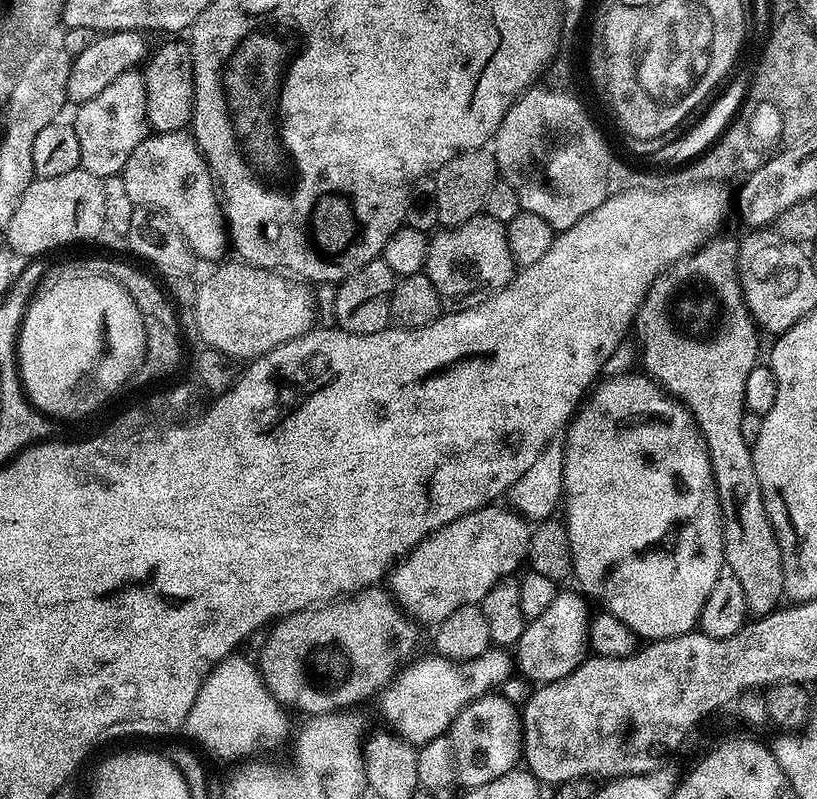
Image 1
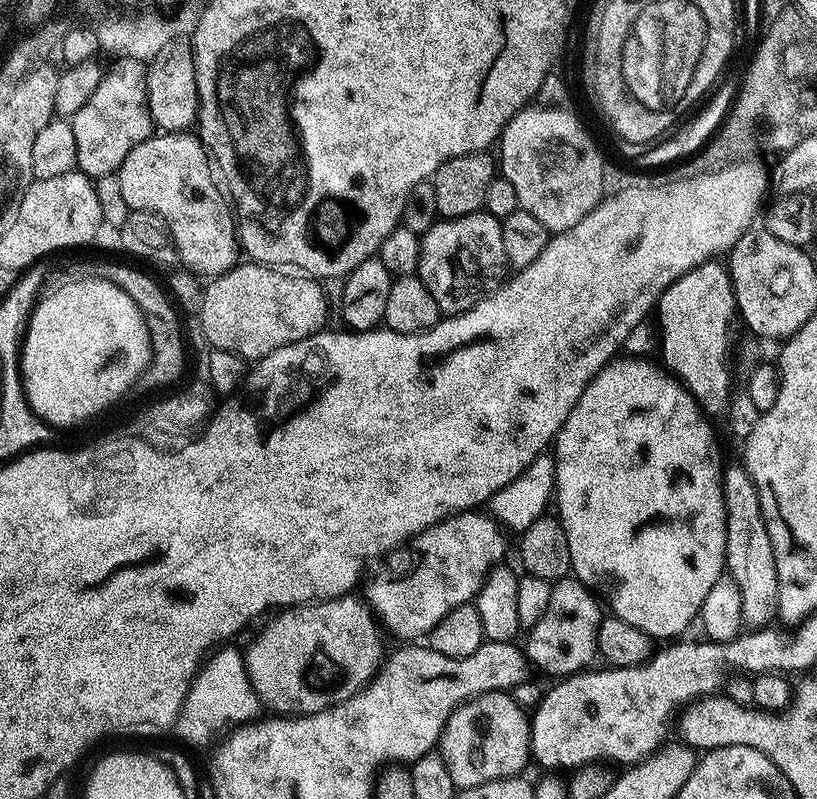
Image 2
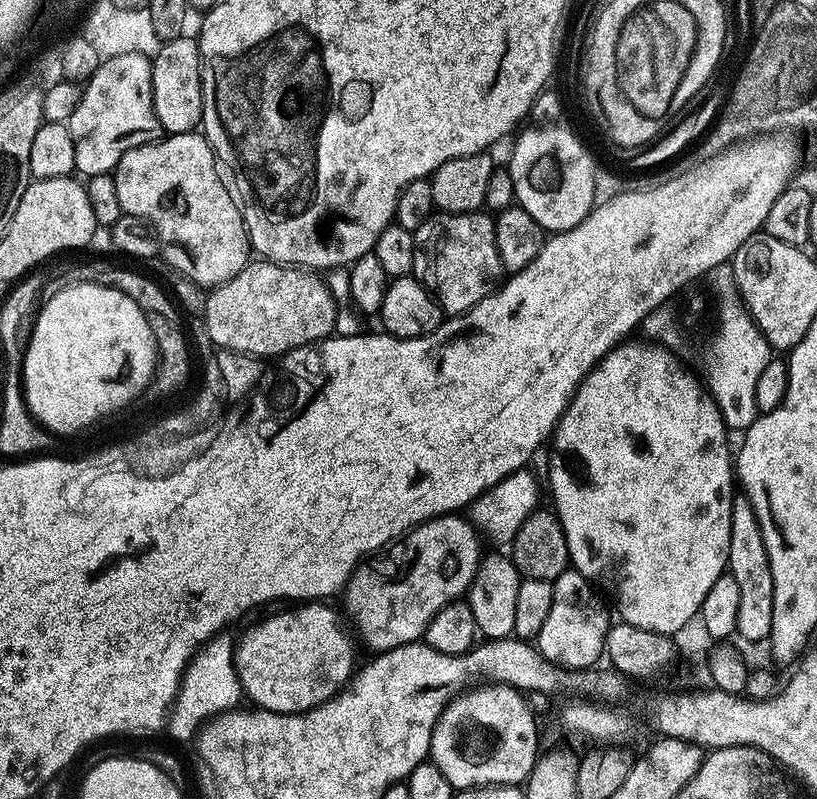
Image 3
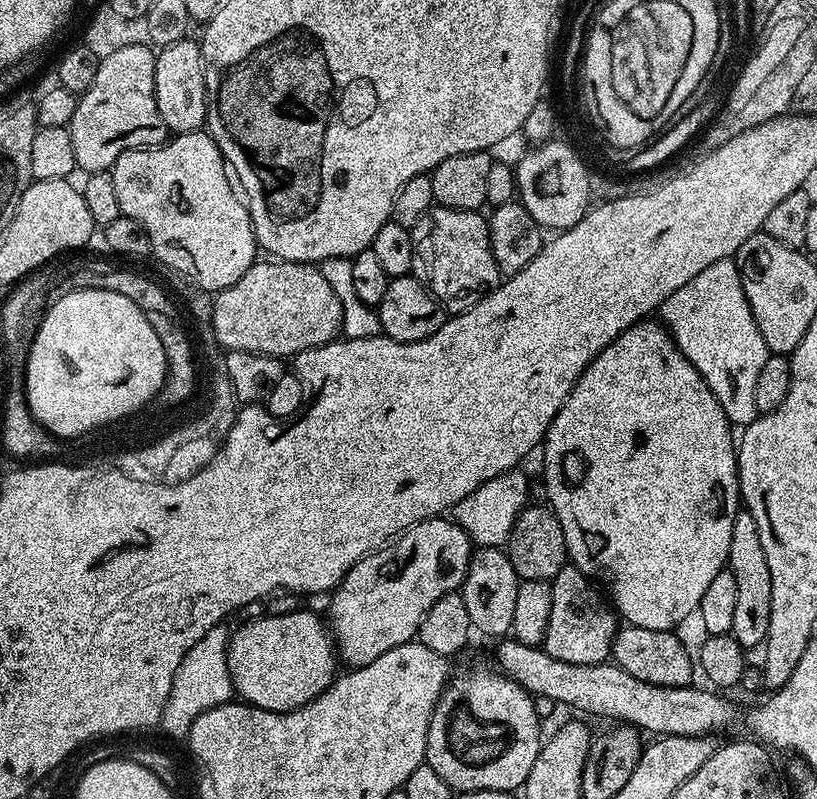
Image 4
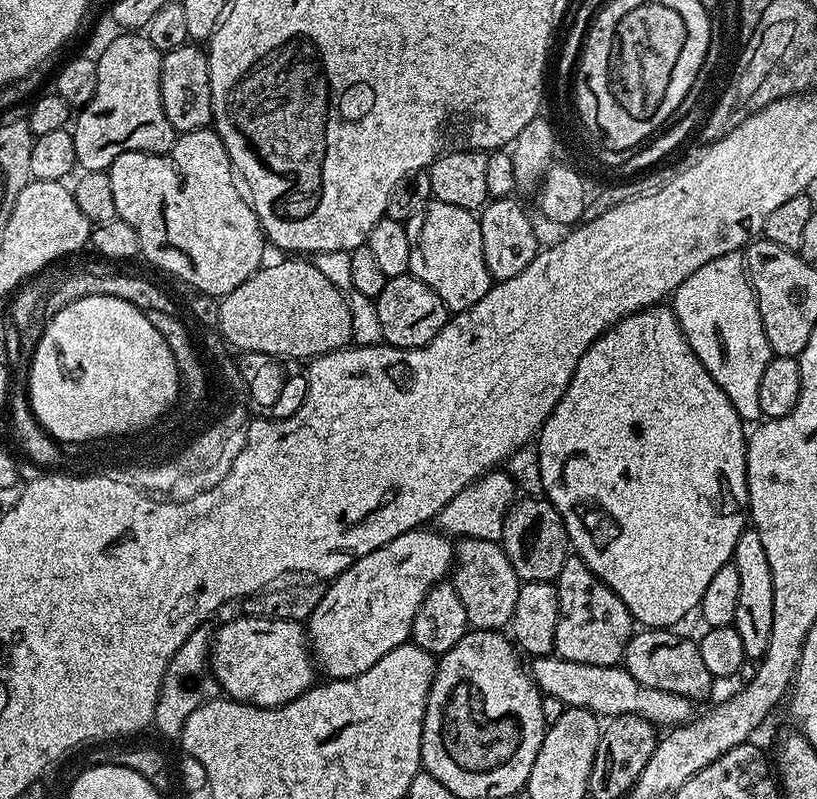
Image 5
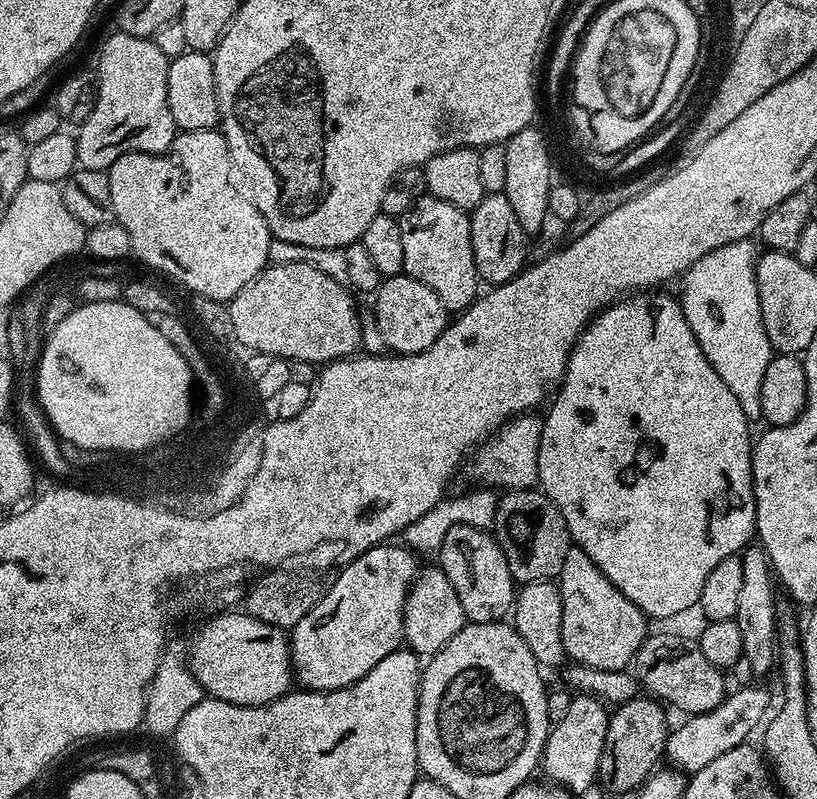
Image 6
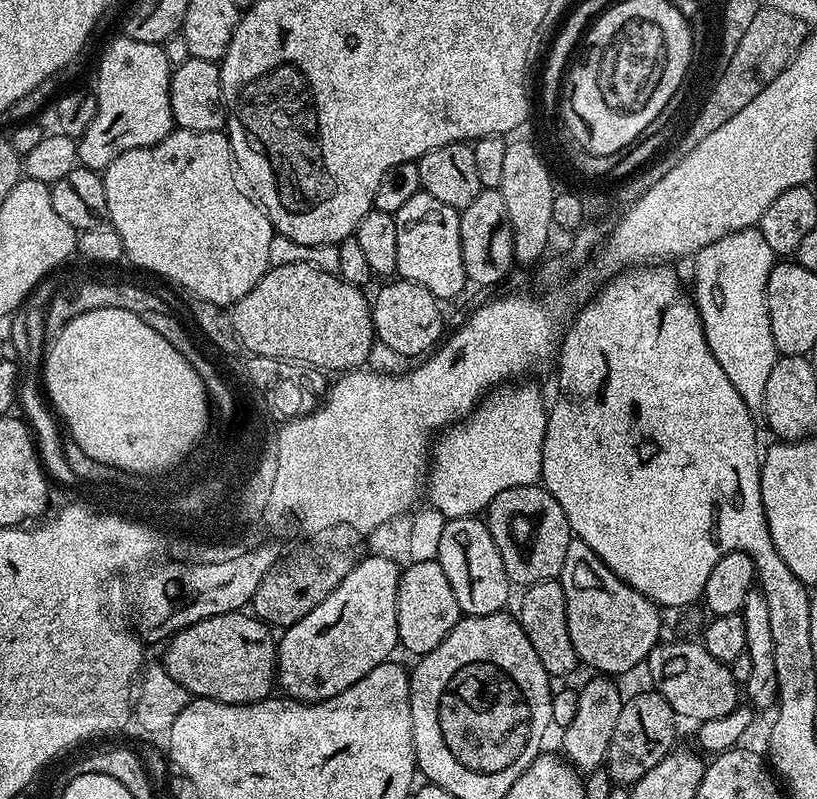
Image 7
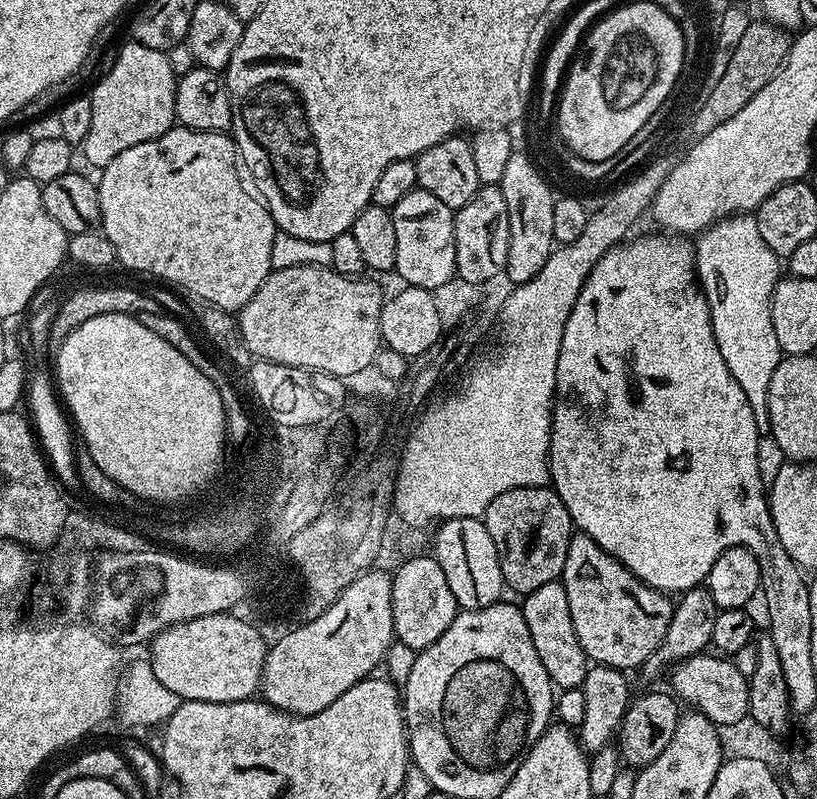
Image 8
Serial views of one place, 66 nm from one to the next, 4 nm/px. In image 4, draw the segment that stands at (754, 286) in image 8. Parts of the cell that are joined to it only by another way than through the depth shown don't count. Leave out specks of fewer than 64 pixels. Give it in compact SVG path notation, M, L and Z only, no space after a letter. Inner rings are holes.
M735 259L719 260L706 266L702 274L694 274L694 278L686 282L686 286L678 286L678 290L674 290L674 294L670 294L670 298L666 298L666 302L660 305L658 316L661 316L659 319L663 327L668 329L680 353L695 366L698 374L702 374L714 398L718 398L718 406L722 406L729 424L733 426L753 424L758 415L754 402L758 374L762 371L762 366L766 366L770 353L766 346L766 338L762 338L762 330L758 330L758 322L754 322L750 302L746 302L742 278Z

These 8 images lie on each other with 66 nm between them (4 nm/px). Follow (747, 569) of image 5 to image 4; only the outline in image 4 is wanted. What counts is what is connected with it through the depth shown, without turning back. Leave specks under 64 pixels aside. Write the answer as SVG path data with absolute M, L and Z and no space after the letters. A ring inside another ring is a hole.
M746 510L737 512L734 518L726 568L734 574L734 582L738 585L738 602L734 605L734 626L730 634L745 650L759 649L770 630L770 566L766 566L766 550L762 550L762 538L758 538L758 522L754 522Z

